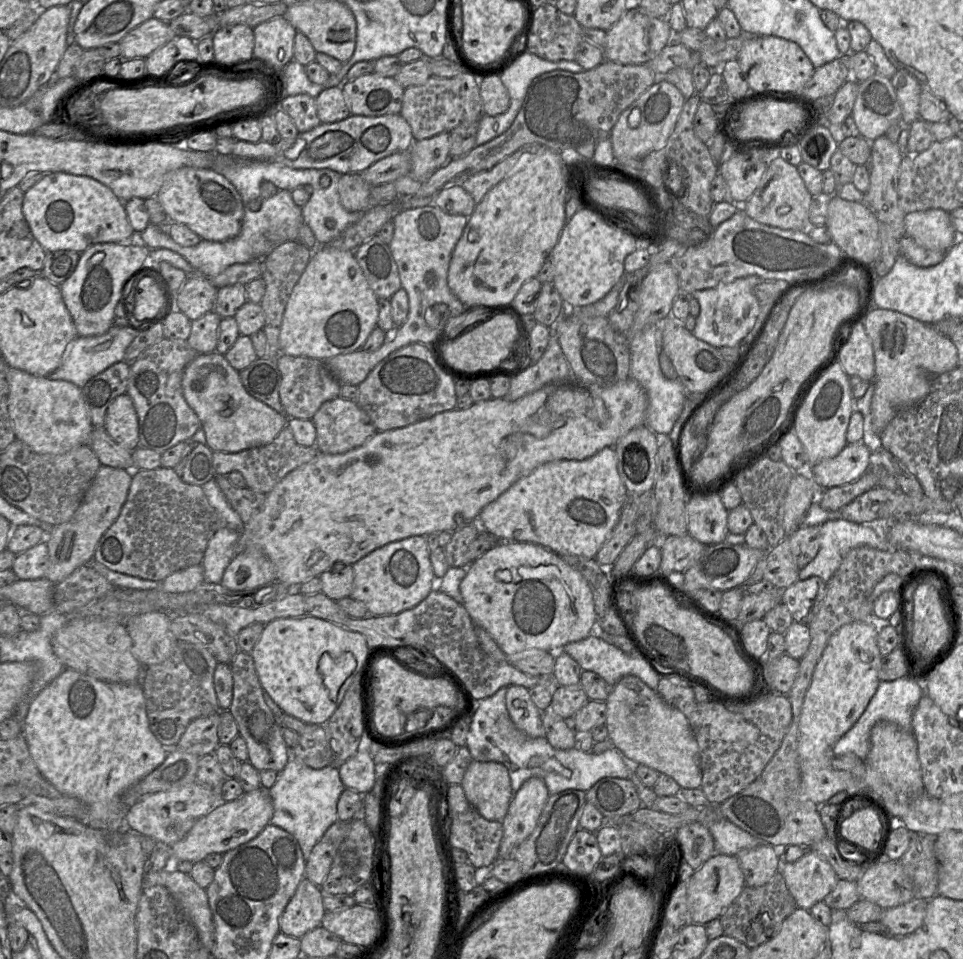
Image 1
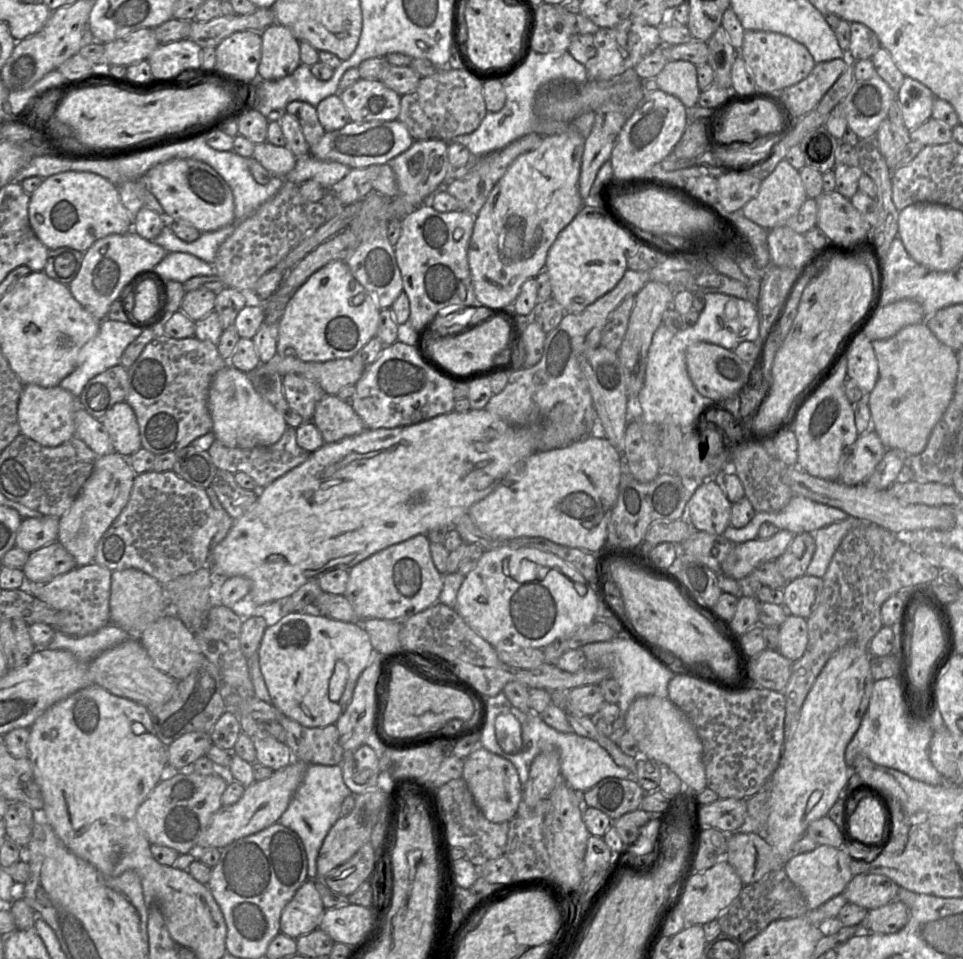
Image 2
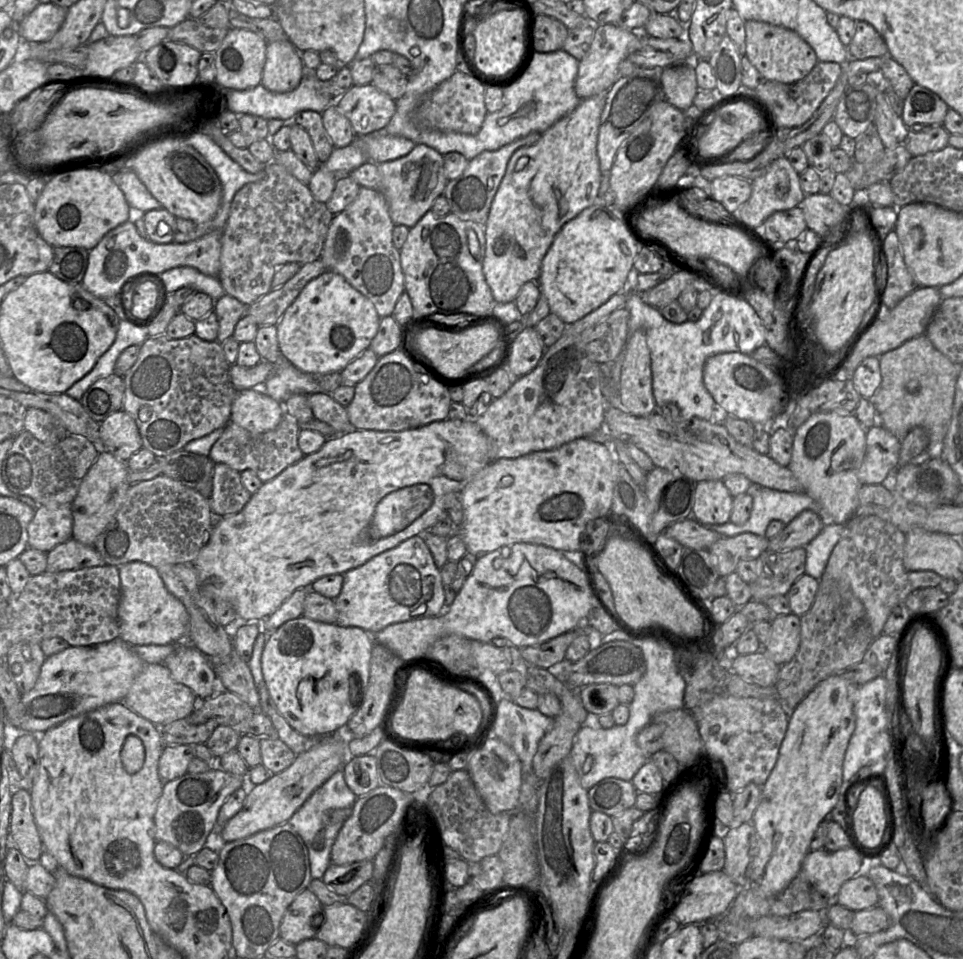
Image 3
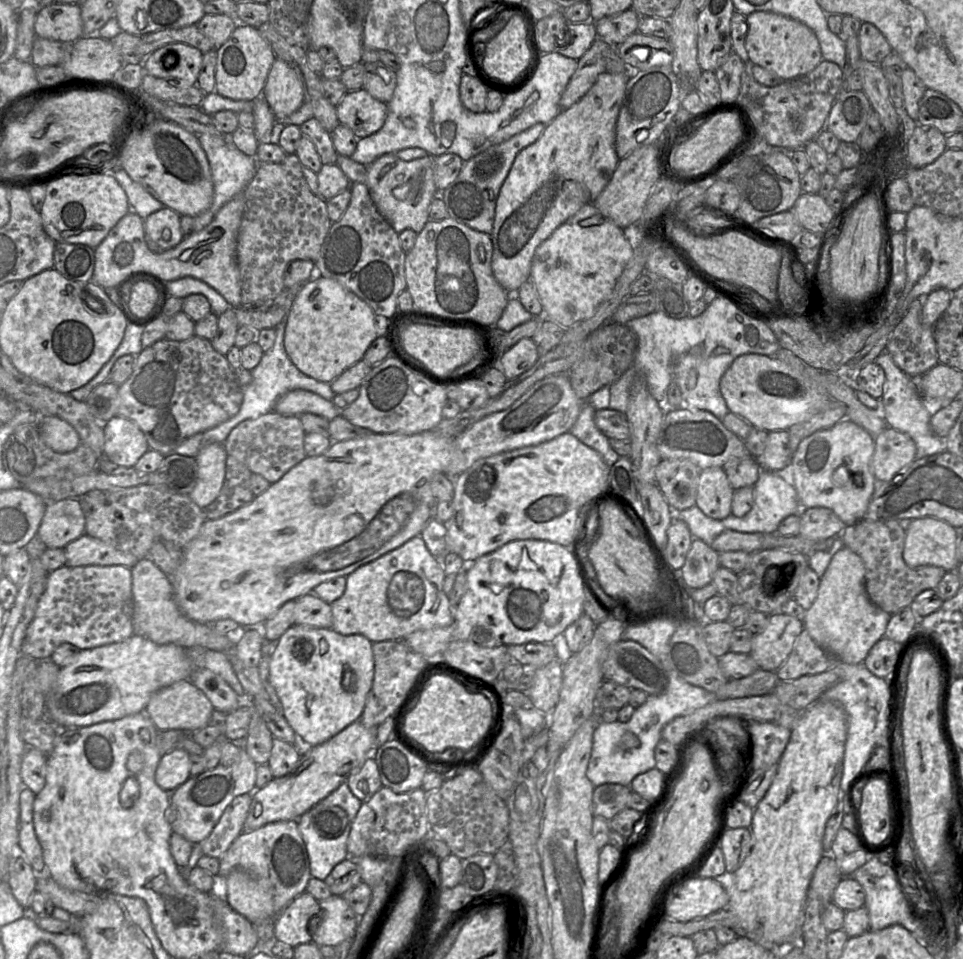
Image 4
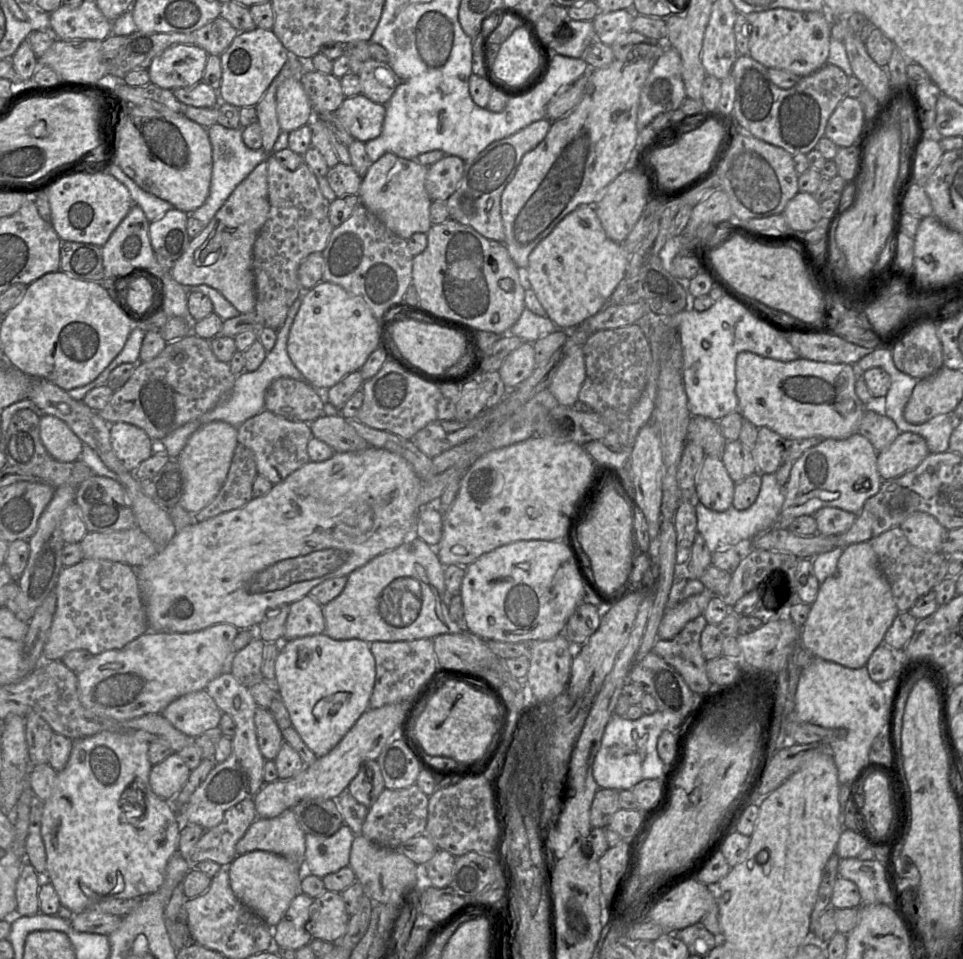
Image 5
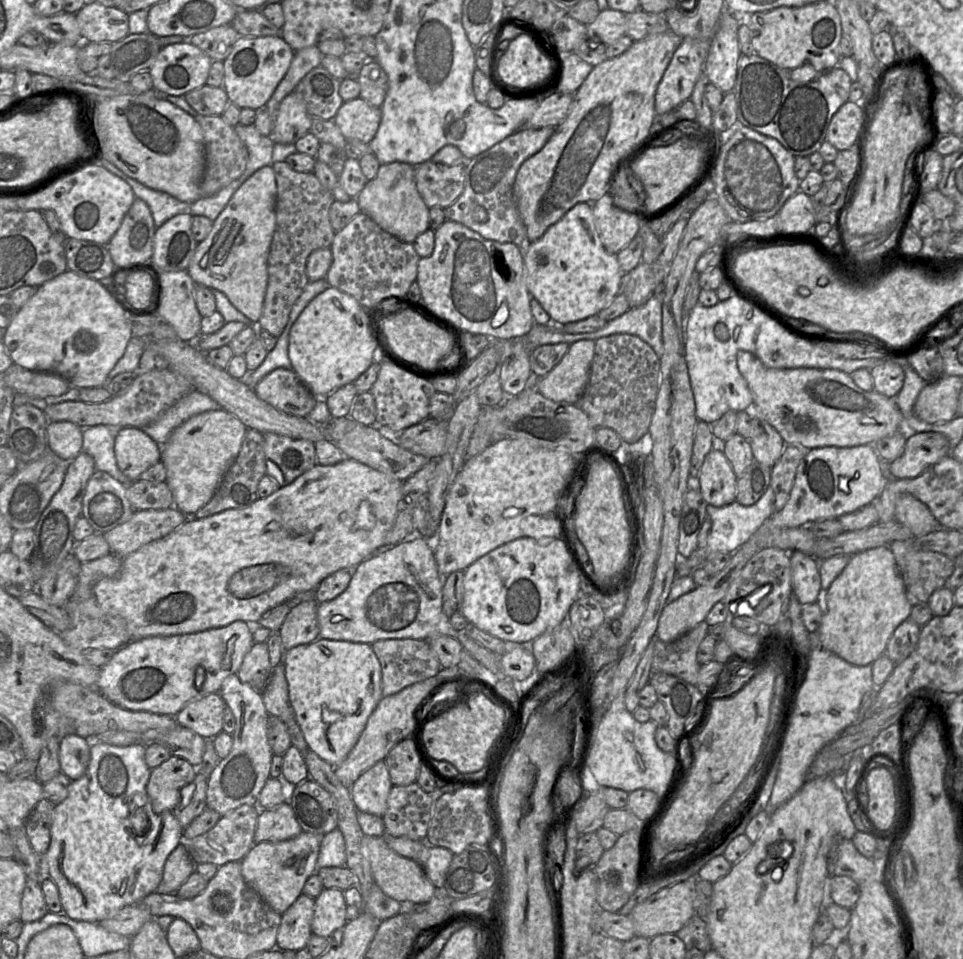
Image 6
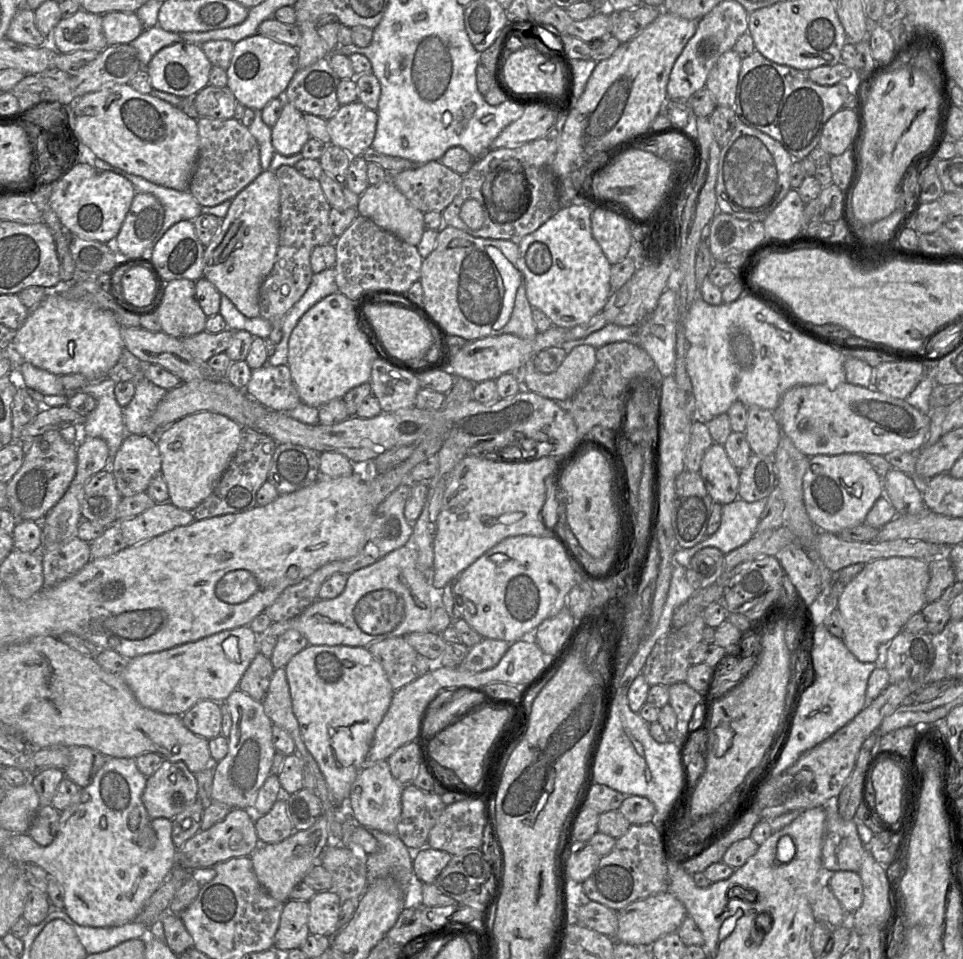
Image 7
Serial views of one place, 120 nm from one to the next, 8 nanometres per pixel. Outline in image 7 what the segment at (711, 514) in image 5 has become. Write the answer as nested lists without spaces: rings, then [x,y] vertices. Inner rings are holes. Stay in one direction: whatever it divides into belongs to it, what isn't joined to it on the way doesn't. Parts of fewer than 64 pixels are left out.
[[[737,498],[729,504],[722,505],[719,529],[695,545],[697,550],[715,547],[726,555],[746,544],[756,534],[766,503],[767,498],[755,502]]]

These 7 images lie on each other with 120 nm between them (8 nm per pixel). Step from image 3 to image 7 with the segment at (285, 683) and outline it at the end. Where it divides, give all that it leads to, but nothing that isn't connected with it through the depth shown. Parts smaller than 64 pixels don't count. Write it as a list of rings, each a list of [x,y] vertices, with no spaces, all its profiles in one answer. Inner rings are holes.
[[[309,644],[290,659],[285,670],[293,712],[307,749],[318,763],[325,778],[330,801],[335,806],[348,803],[352,785],[365,767],[375,730],[386,714],[395,691],[384,669],[367,647]]]

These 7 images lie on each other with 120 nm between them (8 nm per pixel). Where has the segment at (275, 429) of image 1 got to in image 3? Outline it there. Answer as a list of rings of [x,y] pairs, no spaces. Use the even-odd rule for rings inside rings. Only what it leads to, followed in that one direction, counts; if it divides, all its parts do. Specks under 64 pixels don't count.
[[[260,388],[237,391],[231,406],[230,423],[252,433],[275,429],[284,416],[283,404],[264,393]]]

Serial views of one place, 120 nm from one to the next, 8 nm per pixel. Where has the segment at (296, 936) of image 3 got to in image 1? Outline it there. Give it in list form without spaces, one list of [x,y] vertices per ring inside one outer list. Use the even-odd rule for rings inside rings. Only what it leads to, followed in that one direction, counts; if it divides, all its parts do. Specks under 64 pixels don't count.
[[[304,877],[280,916],[280,932],[301,939],[321,926],[325,913],[320,887]]]

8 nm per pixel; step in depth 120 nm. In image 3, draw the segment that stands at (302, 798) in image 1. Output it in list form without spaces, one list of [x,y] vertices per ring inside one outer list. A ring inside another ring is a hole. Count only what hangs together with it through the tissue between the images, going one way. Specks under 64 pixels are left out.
[[[339,770],[317,788],[288,821],[302,837],[308,848],[312,879],[323,878],[331,864],[331,849],[340,831],[340,828],[332,828],[330,824],[324,825],[323,813],[329,809],[353,808],[357,798],[358,796],[346,784],[343,770]]]

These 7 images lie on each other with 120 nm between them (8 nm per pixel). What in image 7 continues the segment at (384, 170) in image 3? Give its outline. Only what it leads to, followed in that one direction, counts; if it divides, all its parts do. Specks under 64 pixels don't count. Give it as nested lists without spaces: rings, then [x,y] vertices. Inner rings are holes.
[[[392,175],[379,185],[369,185],[359,196],[357,204],[359,215],[373,221],[380,228],[392,233],[404,242],[417,246],[426,230],[424,213],[414,207],[410,201],[401,193],[392,181]]]

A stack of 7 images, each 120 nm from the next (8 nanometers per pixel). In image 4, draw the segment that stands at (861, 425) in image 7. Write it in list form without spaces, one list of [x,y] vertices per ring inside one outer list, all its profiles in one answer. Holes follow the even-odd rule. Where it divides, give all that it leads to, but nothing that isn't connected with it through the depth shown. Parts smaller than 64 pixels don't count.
[[[765,355],[737,357],[720,380],[720,392],[730,412],[752,427],[771,432],[788,430],[827,408],[829,397],[785,363]]]

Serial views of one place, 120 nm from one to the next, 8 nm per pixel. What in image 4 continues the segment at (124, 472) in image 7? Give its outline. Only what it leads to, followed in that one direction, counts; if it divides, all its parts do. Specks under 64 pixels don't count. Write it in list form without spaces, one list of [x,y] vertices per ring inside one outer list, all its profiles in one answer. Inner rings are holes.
[[[112,417],[103,423],[103,429],[103,456],[117,466],[134,467],[139,458],[150,449],[138,424],[126,417]]]

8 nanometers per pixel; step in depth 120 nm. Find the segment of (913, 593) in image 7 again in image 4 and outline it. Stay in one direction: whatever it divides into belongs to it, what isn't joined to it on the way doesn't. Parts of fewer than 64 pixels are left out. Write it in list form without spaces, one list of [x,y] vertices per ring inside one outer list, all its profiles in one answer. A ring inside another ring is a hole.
[[[847,547],[832,558],[820,578],[818,595],[803,617],[804,629],[815,643],[845,664],[863,663],[870,649],[885,636],[891,614],[876,606],[865,588],[865,565],[859,555]]]

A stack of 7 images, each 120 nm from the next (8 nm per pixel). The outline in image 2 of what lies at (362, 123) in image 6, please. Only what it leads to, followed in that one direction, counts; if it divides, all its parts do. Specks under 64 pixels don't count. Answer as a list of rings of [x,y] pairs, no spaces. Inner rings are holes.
[[[359,79],[339,96],[350,120],[357,123],[393,121],[401,109],[402,96],[379,80]]]

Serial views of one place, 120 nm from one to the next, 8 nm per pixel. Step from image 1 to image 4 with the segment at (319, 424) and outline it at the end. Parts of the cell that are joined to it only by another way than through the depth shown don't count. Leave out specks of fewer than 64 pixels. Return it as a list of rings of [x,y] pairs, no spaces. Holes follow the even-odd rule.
[[[303,389],[292,390],[279,397],[273,411],[285,416],[312,413],[328,420],[333,420],[340,414],[340,410],[332,401]]]

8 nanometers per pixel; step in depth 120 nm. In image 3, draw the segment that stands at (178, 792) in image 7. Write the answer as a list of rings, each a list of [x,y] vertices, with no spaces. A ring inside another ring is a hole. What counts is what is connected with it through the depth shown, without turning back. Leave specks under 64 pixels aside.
[[[196,744],[166,745],[159,759],[158,773],[163,783],[180,778],[188,772]]]

